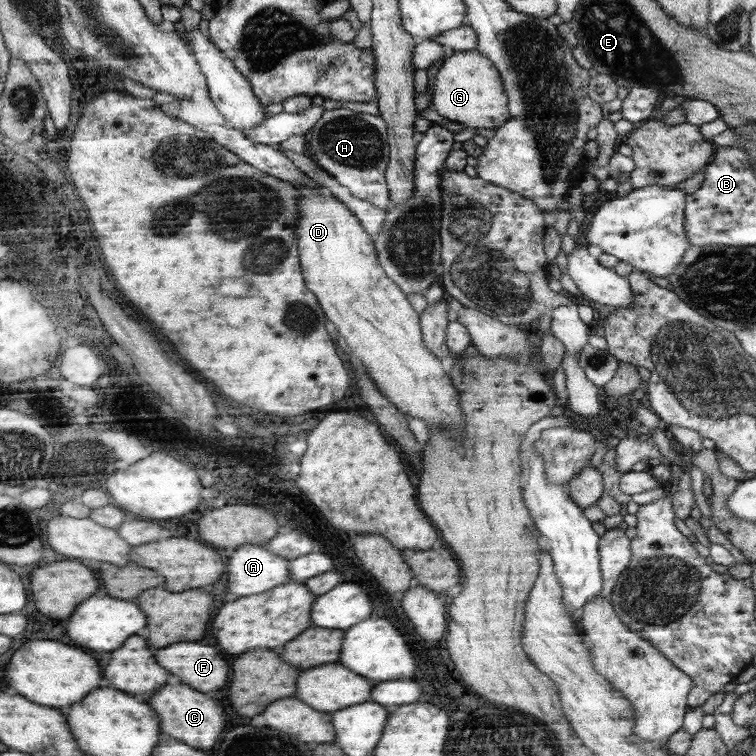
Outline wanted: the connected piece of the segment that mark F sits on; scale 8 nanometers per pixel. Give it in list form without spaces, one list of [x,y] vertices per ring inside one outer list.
[[[198,642],[172,644],[170,648],[158,650],[158,660],[162,660],[162,664],[166,664],[166,668],[184,684],[202,688],[202,692],[220,690],[228,684],[228,660],[214,646]]]

